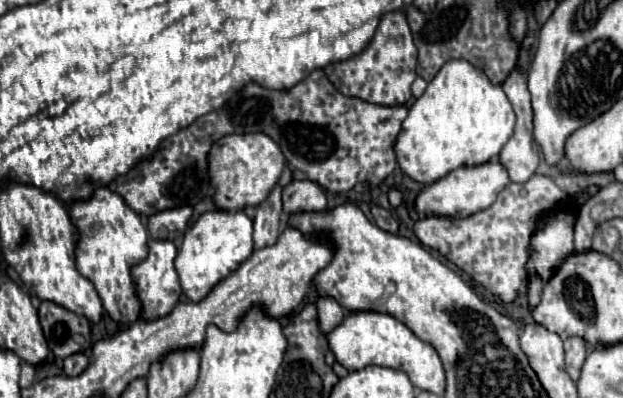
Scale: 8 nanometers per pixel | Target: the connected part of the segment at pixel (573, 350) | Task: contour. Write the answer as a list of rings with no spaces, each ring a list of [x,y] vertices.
[[[569,337],[565,341],[565,369],[567,369],[567,373],[571,375],[573,381],[577,379],[585,357],[587,357],[587,343],[585,343],[585,339]]]

